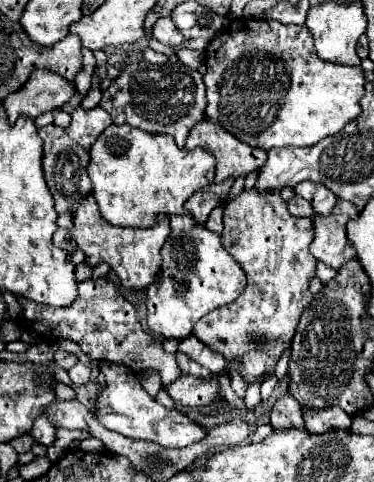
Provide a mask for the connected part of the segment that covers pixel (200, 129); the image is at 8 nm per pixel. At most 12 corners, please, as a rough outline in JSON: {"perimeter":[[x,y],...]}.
{"perimeter":[[202,119],[186,149],[216,157],[216,181],[262,169],[264,149],[244,145],[222,125]]}

